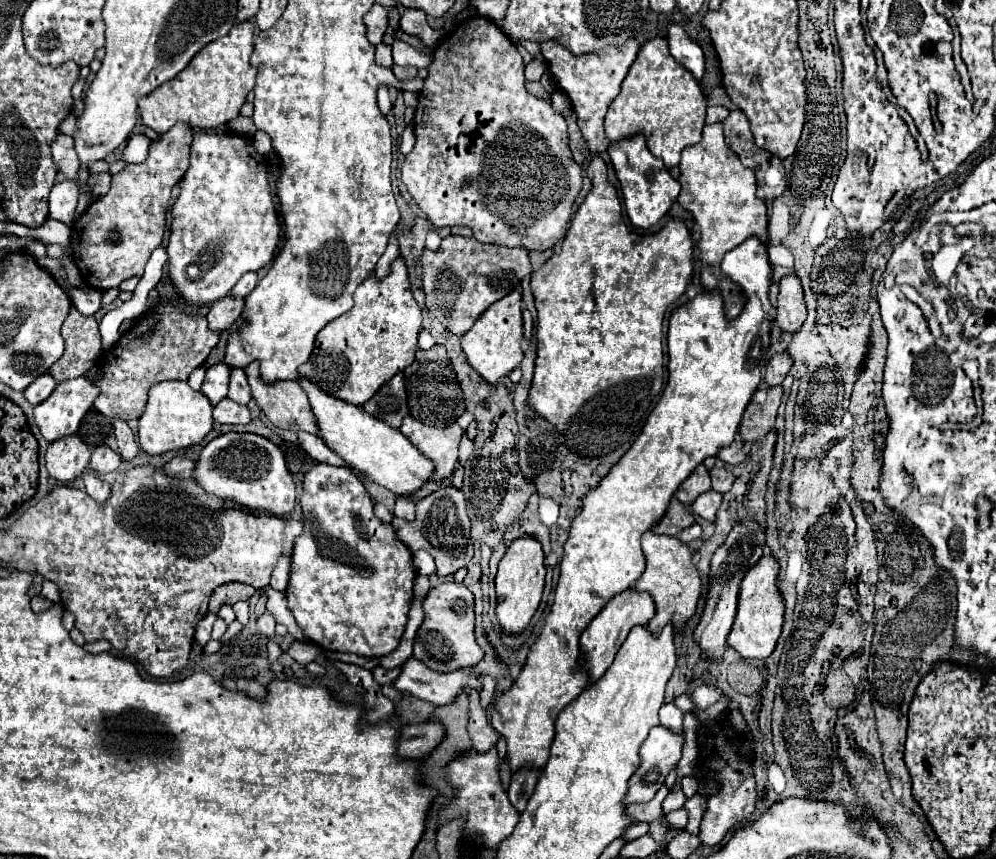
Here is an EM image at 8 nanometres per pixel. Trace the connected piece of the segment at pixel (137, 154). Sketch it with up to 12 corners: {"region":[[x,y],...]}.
{"region":[[133,135],[123,151],[127,163],[143,163],[151,145],[145,135]]}

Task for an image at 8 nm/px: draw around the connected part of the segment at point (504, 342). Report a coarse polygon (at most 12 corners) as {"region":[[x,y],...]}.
{"region":[[521,293],[499,299],[461,337],[491,385],[523,359]]}

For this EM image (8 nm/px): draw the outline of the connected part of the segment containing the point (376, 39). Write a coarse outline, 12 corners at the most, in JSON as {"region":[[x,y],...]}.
{"region":[[381,5],[365,15],[367,39],[377,45],[387,31],[387,11]]}

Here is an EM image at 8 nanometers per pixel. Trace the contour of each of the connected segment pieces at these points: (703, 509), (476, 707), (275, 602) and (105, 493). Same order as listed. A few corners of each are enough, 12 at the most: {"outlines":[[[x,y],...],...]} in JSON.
{"outlines":[[[707,491],[691,503],[691,511],[715,521],[721,493]],[[469,693],[469,737],[489,751],[497,733],[487,725],[479,693]],[[273,587],[261,591],[267,595],[265,609],[277,623],[289,629],[291,637],[305,641],[297,627],[287,597]],[[93,471],[83,475],[87,495],[105,505],[111,487]]]}

